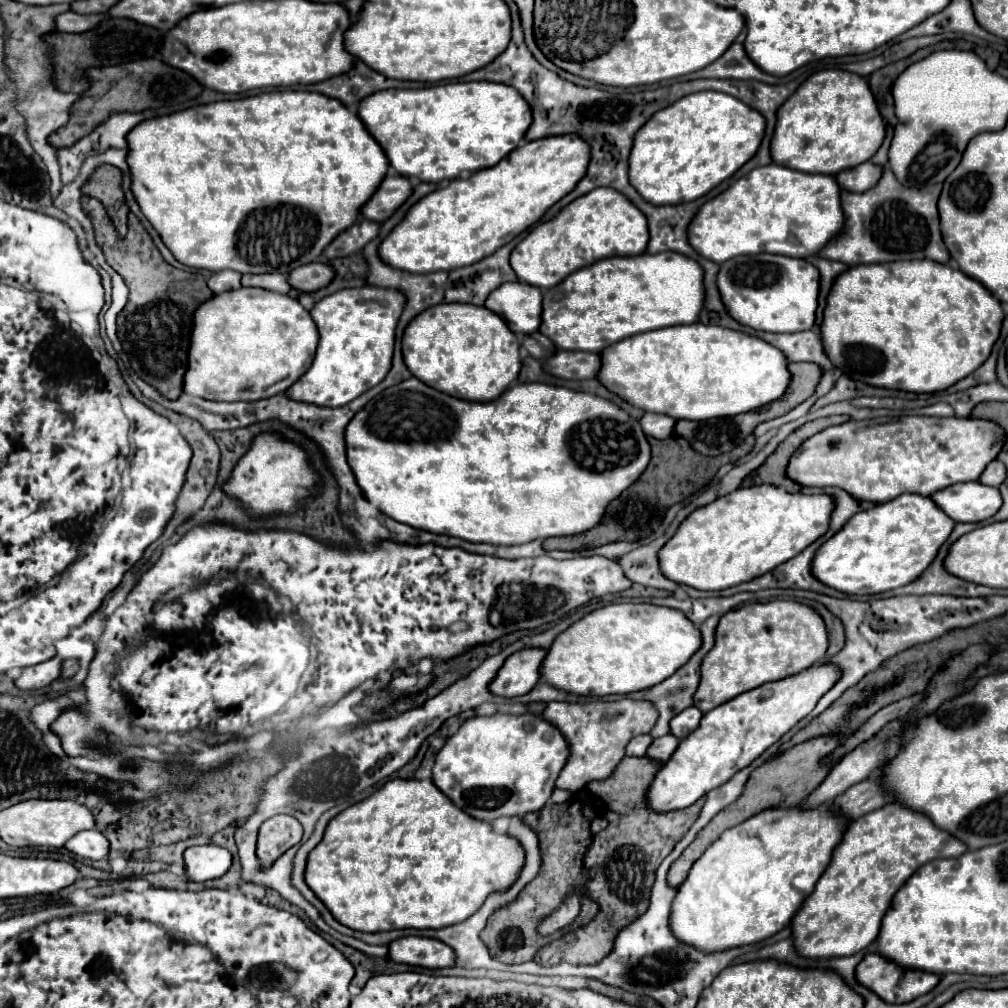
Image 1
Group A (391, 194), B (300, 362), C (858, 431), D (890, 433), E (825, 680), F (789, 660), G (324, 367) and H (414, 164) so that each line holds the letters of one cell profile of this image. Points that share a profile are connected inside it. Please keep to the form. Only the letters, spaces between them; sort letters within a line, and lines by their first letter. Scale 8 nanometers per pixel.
A
B
C D
E
F
G
H

